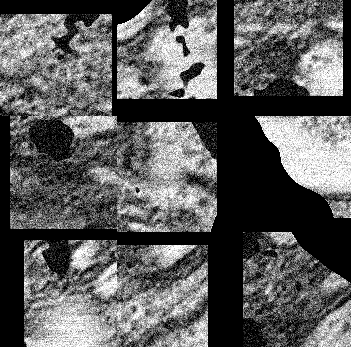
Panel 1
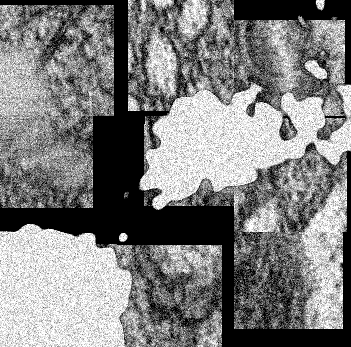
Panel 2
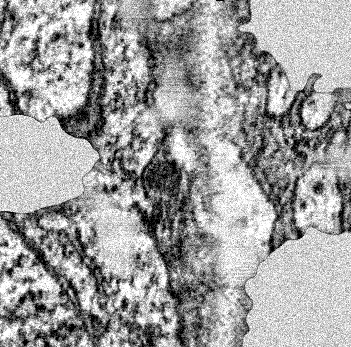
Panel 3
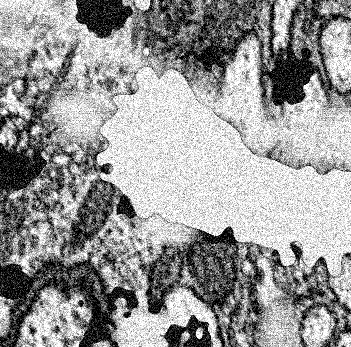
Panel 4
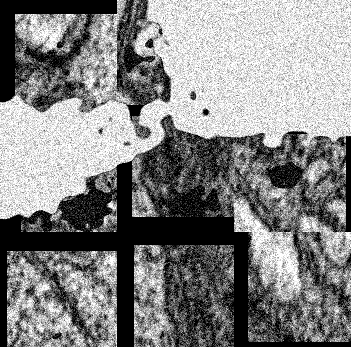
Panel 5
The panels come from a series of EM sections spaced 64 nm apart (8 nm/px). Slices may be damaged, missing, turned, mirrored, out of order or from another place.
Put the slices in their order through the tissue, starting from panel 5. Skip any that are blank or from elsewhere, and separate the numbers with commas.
5, 2, 4, 1, 3

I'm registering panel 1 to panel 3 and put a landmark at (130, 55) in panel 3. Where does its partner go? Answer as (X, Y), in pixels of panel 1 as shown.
(147, 296)

